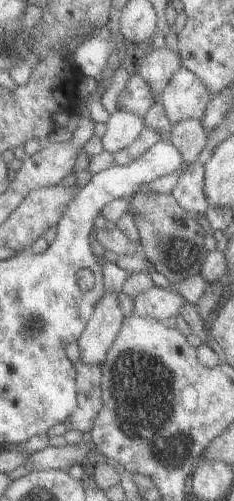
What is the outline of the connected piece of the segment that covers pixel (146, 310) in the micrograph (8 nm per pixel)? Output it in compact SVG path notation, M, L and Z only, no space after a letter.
M153 286L131 299L133 302L132 315L150 317L165 322L172 315L178 314L186 301L180 294L167 288Z

